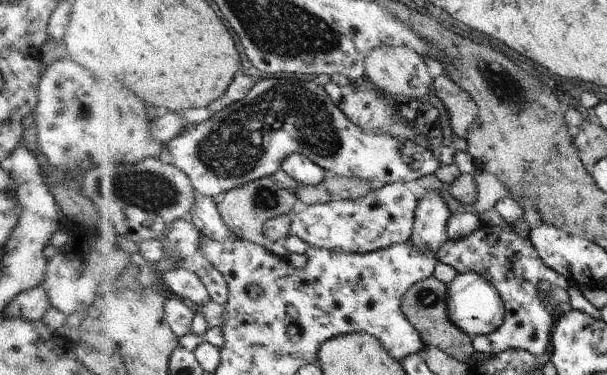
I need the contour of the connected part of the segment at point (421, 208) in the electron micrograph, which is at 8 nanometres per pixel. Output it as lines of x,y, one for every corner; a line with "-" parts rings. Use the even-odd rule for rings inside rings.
419,190
417,192
416,225
413,226
413,235
409,240
420,251
432,251
438,257
440,247
452,239
448,232
450,211
444,198
437,190

